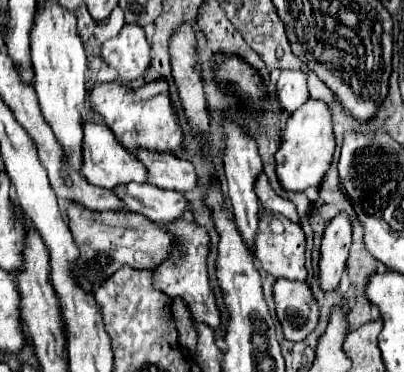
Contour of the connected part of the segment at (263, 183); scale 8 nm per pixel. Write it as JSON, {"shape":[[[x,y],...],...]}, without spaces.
{"shape":[[[261,173],[261,175],[257,177],[257,181],[255,181],[255,193],[257,193],[257,199],[259,199],[259,203],[261,203],[263,209],[281,213],[281,215],[285,215],[287,219],[299,223],[297,211],[295,211],[293,203],[287,201],[287,199],[283,199],[283,197],[279,197],[279,195],[275,195],[275,193],[271,191],[271,185],[269,185],[267,177],[265,177],[263,173]]]}

